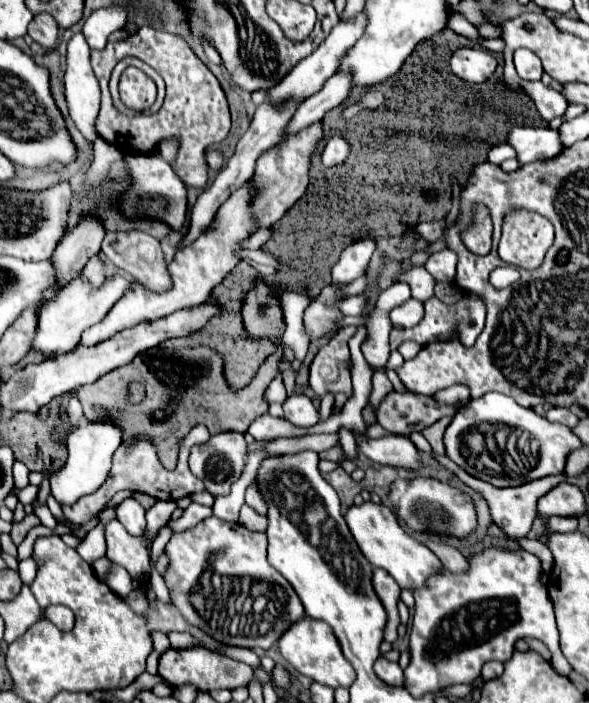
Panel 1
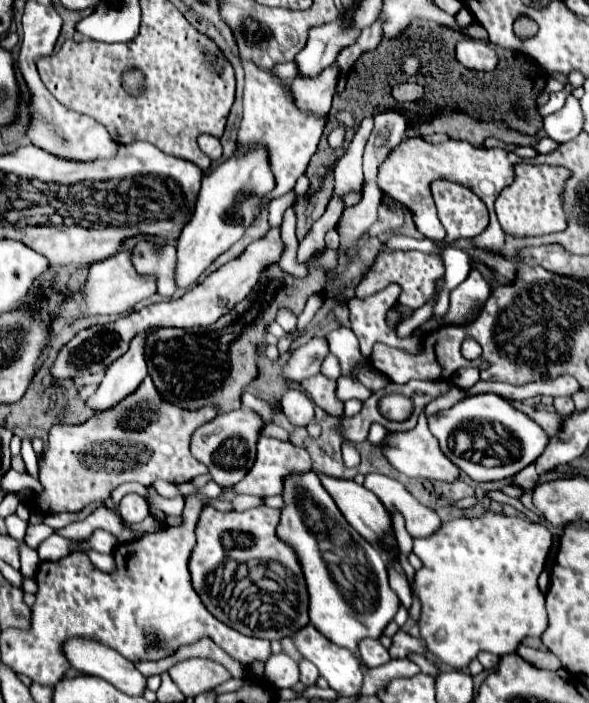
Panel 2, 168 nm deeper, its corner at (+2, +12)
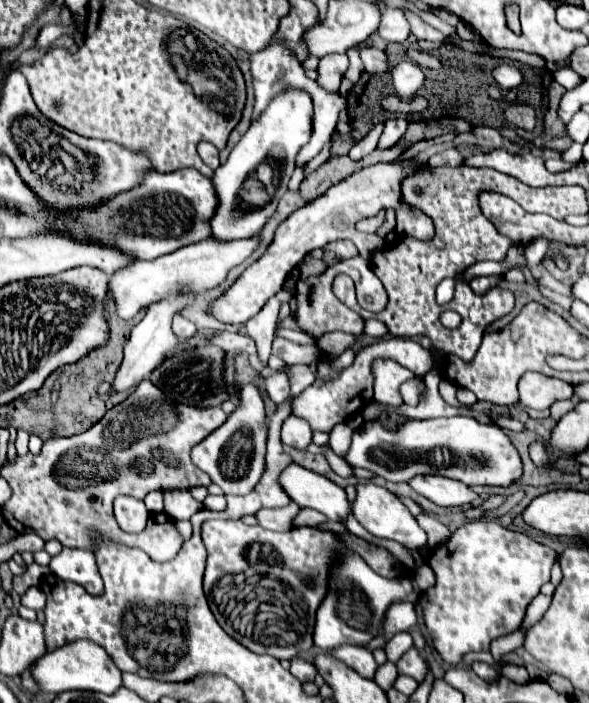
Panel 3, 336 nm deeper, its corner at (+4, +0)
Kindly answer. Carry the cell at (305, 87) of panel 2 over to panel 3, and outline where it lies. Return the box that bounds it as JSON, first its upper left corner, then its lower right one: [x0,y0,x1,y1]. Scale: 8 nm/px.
[316,54,348,92]

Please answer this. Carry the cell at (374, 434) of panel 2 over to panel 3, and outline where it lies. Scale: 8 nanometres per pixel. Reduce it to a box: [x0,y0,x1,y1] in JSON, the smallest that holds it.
[346,416,522,486]

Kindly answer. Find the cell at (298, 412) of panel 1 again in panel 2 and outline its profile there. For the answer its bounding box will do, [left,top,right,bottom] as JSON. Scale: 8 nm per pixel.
[282,390,314,426]

